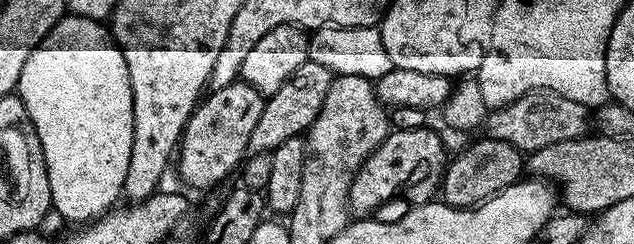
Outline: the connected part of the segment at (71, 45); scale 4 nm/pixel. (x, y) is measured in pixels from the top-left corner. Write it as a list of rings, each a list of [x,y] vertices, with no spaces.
[[[63,18],[45,36],[45,40],[35,50],[31,50],[31,58],[23,66],[23,74],[19,74],[16,95],[21,97],[23,106],[31,118],[31,122],[37,131],[37,137],[41,143],[41,149],[45,155],[45,165],[49,175],[51,186],[51,208],[54,213],[58,212],[65,220],[70,220],[70,225],[84,226],[90,220],[96,220],[98,216],[109,211],[122,199],[127,174],[127,162],[131,162],[131,142],[133,141],[133,95],[129,85],[127,74],[127,62],[123,62],[123,54],[111,43],[111,36],[105,32],[96,20],[82,20],[80,18]]]

